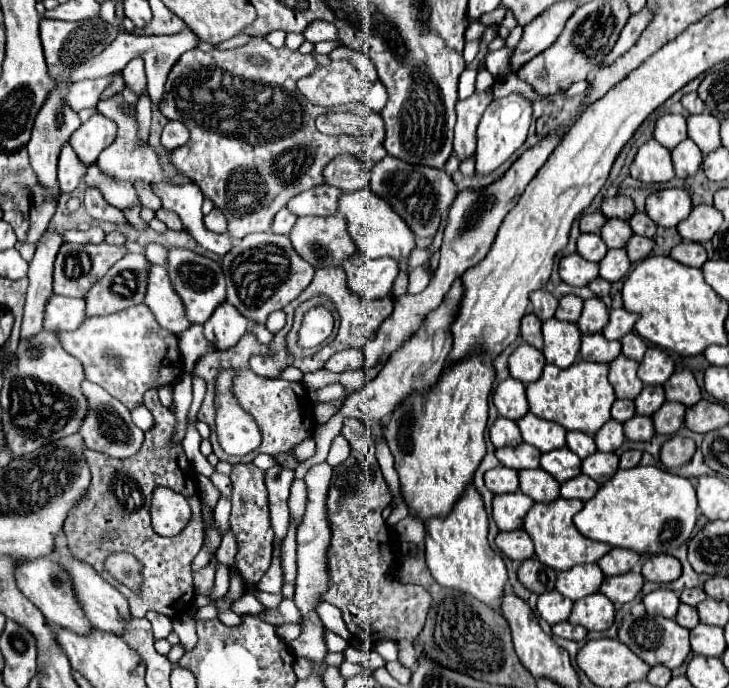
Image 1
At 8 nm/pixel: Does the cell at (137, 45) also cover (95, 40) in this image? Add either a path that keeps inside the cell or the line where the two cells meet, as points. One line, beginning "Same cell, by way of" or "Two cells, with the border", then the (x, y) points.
Two cells, with the border (69, 74), (76, 65), (88, 62), (91, 58), (103, 52), (108, 45), (111, 45), (111, 42), (115, 41), (116, 35), (119, 35), (119, 24)

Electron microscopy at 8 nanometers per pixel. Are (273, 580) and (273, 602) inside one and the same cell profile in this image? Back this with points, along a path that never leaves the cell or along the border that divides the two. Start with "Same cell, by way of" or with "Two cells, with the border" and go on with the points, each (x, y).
Two cells, with the border (256, 589), (273, 594), (281, 593)

